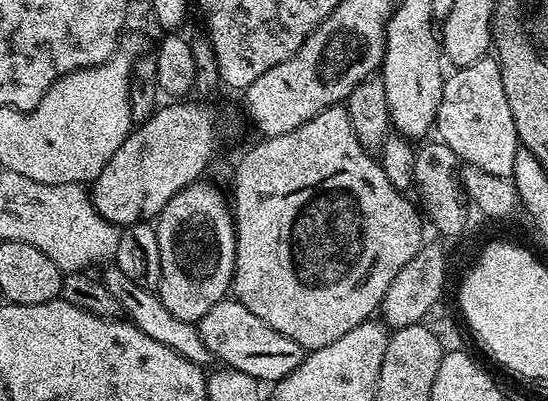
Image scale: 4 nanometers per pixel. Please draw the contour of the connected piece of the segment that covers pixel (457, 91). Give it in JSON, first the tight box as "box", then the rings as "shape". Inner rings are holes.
{"box":[435,55,519,179],"shape":[[[493,55],[480,57],[462,69],[454,68],[445,79],[443,95],[439,99],[439,111],[435,133],[457,156],[458,162],[474,165],[491,175],[509,179],[517,165],[519,142],[515,131],[515,119],[511,119],[511,107],[507,107],[507,95],[503,92],[503,75]]]}

